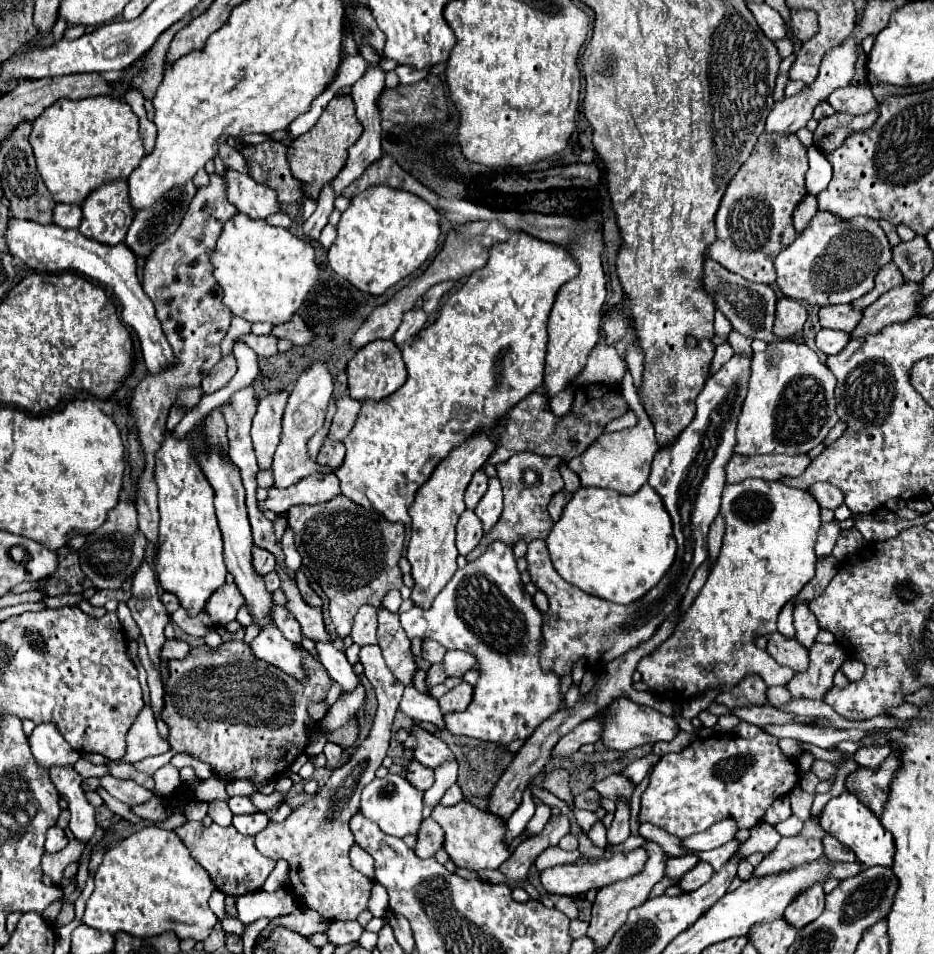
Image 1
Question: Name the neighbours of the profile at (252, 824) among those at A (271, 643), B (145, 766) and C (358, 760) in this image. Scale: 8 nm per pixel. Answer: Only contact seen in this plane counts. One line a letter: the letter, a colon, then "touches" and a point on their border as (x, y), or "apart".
A: apart
B: apart
C: touches (262, 829)

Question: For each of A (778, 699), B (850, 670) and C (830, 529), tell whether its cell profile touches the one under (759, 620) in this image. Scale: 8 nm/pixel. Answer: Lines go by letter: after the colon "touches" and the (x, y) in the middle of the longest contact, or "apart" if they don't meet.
A: touches (776, 685)
B: apart
C: touches (816, 539)

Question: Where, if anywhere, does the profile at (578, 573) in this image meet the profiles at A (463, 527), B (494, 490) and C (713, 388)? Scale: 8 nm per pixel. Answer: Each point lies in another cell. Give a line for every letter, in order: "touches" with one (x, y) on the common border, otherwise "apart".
A: apart
B: apart
C: touches (651, 588)

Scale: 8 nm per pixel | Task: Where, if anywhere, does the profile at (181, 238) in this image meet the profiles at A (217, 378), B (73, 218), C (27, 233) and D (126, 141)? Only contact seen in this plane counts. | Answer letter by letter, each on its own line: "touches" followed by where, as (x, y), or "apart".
A: touches (209, 370)
B: apart
C: touches (162, 330)
D: apart

